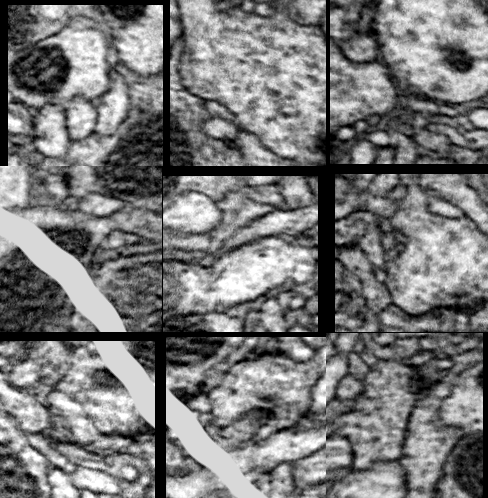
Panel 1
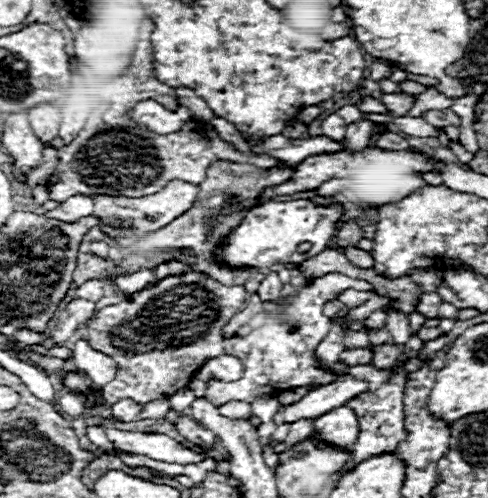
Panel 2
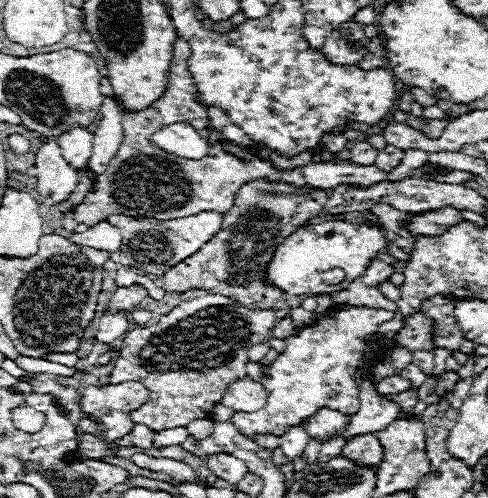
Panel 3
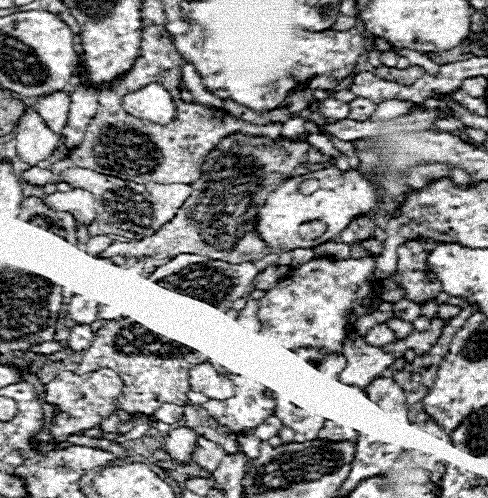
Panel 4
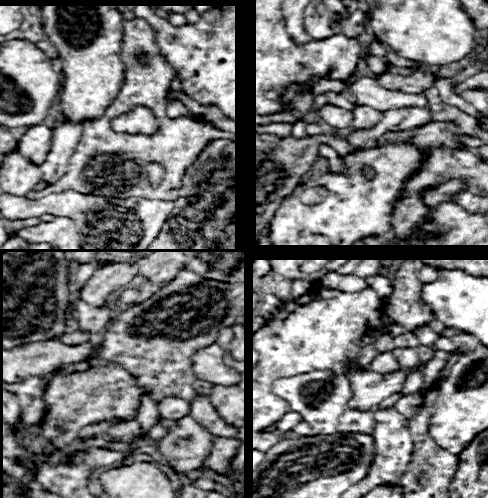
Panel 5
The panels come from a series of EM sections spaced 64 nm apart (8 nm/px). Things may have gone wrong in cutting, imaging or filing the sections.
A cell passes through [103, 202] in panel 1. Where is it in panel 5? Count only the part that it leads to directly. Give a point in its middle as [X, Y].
[62, 233]

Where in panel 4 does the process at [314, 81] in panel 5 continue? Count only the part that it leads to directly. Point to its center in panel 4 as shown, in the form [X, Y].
[318, 82]

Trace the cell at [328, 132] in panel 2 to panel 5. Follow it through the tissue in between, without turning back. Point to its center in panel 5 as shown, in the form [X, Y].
[338, 118]

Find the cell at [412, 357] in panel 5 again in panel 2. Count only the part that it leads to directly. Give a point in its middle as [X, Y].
[381, 337]

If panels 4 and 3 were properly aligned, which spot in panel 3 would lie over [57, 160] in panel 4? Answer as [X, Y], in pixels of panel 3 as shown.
[78, 203]

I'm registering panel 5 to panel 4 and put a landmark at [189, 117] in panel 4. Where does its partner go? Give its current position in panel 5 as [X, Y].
[176, 132]

